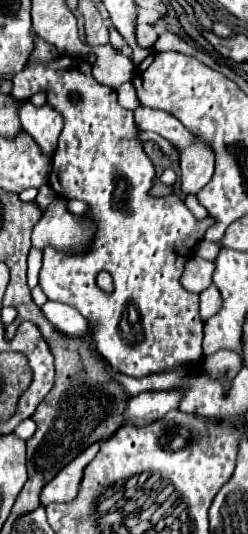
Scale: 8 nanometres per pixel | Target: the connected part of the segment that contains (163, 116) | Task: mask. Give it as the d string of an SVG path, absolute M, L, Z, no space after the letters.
M138 107L134 111L134 121L136 121L136 125L140 129L146 129L146 131L138 131L138 139L142 143L150 141L150 137L154 133L158 133L158 135L162 135L166 141L170 141L174 145L174 149L178 151L178 163L180 163L180 171L182 171L182 191L186 195L190 195L190 193L196 195L210 181L210 177L214 173L214 151L210 149L208 143L204 143L194 133L190 133L176 117L172 117L172 115L164 113L164 111L156 111L156 109L148 109L148 107Z

